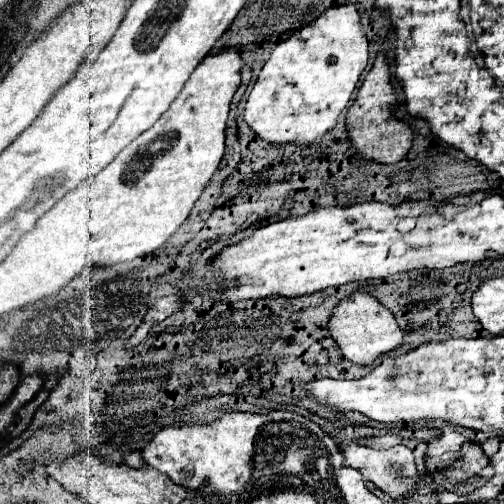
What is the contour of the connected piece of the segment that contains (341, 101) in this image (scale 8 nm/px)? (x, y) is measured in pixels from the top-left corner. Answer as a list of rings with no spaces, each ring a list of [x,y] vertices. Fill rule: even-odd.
[[[334,6],[280,42],[264,64],[244,108],[244,120],[266,142],[312,144],[320,140],[346,108],[362,70],[368,64],[368,40],[354,6]]]

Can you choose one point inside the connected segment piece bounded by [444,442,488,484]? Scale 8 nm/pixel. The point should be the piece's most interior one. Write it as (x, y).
(472, 460)

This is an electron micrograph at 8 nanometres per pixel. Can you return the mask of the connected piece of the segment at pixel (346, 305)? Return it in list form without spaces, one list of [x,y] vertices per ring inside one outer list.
[[[352,292],[342,298],[332,310],[328,330],[344,356],[356,364],[372,364],[376,358],[394,350],[402,342],[402,330],[398,328],[392,312],[368,292]]]

